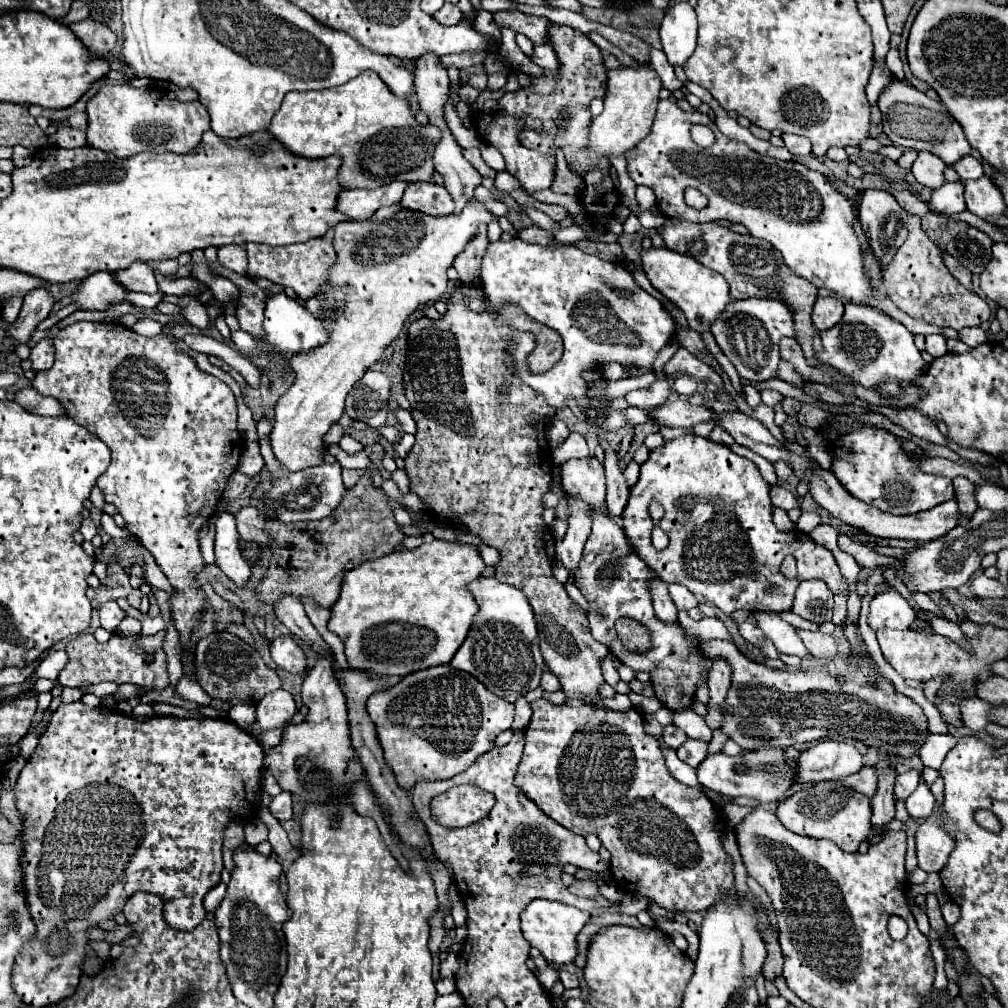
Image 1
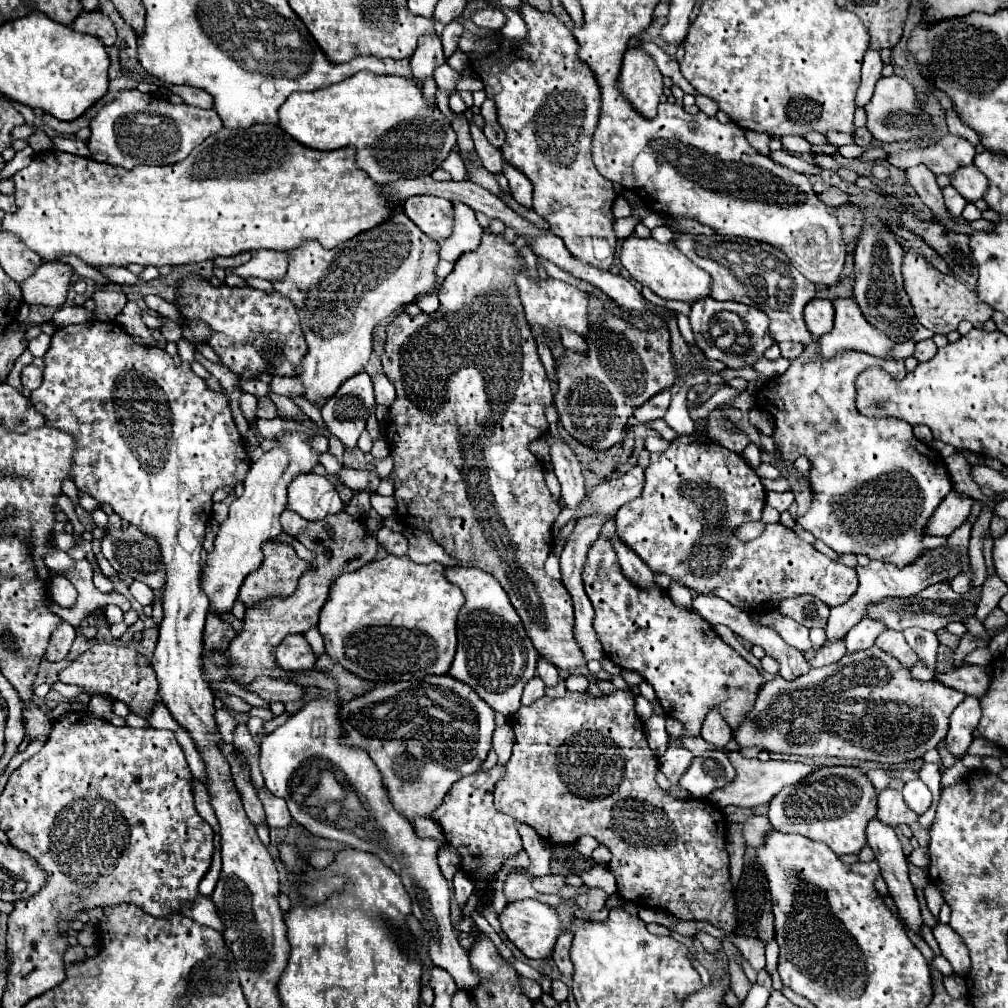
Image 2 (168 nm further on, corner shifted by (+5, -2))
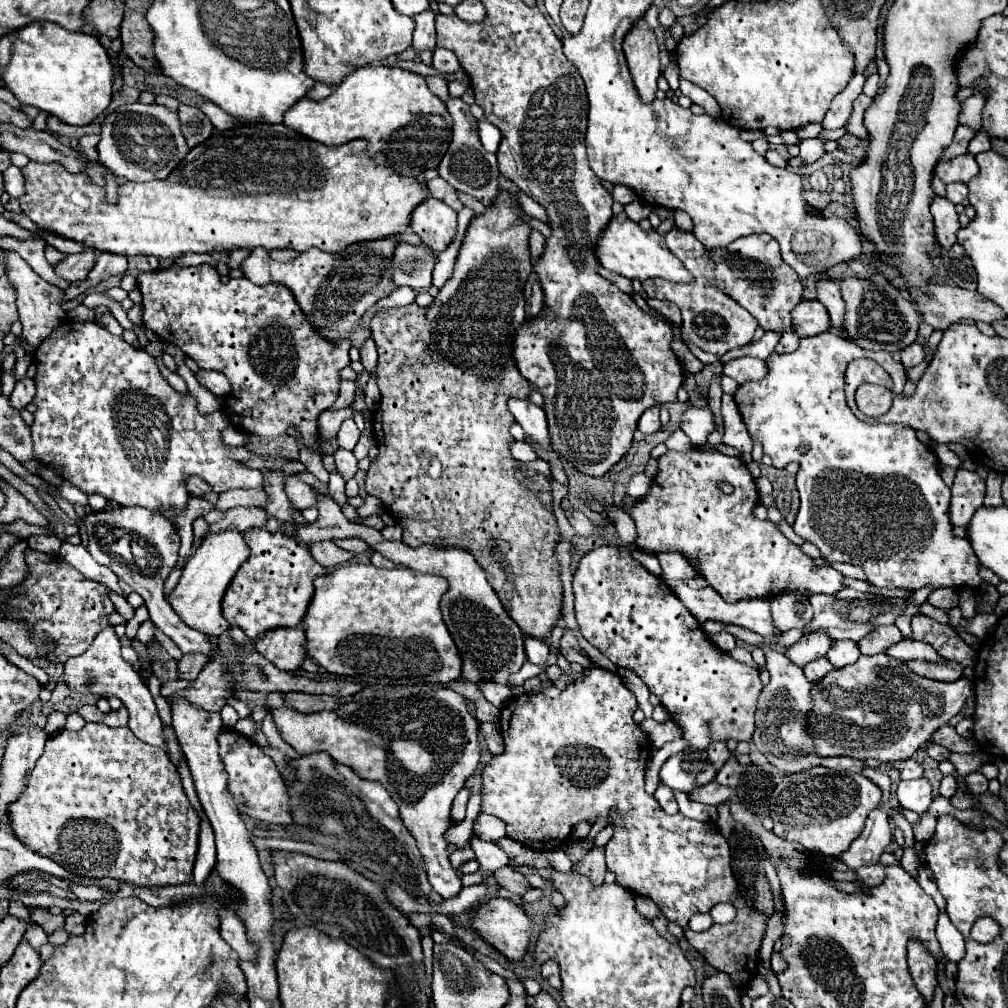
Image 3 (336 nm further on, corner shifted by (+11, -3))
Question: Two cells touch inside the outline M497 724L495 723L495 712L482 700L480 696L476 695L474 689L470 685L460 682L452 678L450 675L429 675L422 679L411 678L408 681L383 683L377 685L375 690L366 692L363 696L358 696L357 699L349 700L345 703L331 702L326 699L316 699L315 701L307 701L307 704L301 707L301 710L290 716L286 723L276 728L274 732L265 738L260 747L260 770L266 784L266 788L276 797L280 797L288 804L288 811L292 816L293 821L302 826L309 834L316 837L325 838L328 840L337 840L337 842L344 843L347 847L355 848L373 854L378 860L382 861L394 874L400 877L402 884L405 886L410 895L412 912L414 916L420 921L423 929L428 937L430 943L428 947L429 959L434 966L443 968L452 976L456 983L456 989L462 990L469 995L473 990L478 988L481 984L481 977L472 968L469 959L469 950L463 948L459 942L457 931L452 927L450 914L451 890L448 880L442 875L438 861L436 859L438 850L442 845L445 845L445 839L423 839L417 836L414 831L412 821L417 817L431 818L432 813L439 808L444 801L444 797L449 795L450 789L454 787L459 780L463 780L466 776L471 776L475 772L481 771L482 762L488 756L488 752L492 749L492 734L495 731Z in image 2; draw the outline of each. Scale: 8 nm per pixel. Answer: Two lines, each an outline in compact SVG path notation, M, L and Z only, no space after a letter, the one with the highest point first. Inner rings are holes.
M450 675L378 684L375 690L357 699L340 702L338 717L343 732L341 744L364 749L369 754L378 767L391 803L411 822L417 817L431 818L454 784L481 771L482 762L492 749L492 734L497 727L495 712L489 704L477 696L470 685Z
M326 699L307 701L301 710L290 716L286 723L276 728L265 738L260 747L260 770L266 788L276 797L280 797L288 804L288 811L293 821L302 826L309 834L328 840L337 840L347 847L355 848L373 854L382 861L394 874L400 877L410 895L412 912L420 921L430 943L428 947L429 959L434 966L443 968L452 976L456 989L469 995L481 984L481 977L472 968L469 950L463 948L459 942L457 931L452 927L450 914L451 890L448 880L442 875L436 859L438 850L445 845L445 839L423 839L417 836L413 823L399 812L387 795L386 785L382 776L364 749L342 745L342 725L338 717L339 704Z

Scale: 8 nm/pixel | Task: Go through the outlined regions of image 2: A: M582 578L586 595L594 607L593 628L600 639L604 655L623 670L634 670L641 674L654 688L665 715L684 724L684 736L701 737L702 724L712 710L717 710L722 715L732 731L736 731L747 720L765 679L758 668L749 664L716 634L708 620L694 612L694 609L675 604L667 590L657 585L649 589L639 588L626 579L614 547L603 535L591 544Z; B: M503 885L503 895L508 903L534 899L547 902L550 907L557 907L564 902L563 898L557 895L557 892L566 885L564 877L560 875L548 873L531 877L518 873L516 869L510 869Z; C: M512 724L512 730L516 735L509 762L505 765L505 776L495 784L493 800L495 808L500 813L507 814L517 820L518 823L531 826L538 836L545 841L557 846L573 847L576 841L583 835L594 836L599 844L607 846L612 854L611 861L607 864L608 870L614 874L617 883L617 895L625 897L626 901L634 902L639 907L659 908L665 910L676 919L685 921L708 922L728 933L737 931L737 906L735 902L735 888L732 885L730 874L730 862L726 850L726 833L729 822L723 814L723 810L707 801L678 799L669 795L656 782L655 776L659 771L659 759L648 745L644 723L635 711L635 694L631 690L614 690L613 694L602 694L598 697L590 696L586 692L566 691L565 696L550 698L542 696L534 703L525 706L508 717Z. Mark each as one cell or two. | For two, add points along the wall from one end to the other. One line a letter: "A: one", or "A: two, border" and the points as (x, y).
A: one
B: two, border (533, 877), (531, 884), (538, 891), (556, 893)
C: one

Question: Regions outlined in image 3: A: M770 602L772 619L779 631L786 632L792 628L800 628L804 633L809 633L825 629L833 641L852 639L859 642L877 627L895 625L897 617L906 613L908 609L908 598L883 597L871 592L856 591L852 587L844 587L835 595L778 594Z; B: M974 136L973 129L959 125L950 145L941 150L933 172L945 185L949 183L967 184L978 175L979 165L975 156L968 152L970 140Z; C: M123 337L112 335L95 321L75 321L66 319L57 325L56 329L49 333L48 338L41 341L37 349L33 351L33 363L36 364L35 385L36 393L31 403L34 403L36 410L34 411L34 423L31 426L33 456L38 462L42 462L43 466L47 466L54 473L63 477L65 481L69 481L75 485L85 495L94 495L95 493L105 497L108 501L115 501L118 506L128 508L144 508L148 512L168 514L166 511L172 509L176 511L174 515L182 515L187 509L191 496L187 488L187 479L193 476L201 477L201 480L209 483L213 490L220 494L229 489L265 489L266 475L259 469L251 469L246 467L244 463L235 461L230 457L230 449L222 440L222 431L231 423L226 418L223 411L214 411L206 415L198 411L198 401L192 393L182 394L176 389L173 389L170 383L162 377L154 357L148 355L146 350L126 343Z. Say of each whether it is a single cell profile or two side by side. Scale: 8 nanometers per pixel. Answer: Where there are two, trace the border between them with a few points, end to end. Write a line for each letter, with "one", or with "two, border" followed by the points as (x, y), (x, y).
A: two, border (809, 596), (808, 599), (813, 610), (813, 617), (802, 628)
B: two, border (969, 152), (953, 157), (938, 162)
C: one

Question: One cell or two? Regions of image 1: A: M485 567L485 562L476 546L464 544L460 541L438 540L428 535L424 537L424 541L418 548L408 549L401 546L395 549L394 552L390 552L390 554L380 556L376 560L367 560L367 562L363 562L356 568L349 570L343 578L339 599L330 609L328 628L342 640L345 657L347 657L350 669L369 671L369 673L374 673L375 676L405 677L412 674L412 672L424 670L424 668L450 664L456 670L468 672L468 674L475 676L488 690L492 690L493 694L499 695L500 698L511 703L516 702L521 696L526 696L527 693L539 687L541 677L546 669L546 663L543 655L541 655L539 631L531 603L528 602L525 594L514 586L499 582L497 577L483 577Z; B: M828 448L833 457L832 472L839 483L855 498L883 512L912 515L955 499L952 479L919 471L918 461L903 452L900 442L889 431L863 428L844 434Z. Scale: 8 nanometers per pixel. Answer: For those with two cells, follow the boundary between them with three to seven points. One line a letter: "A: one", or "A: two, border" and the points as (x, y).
A: two, border (482, 577), (475, 579), (467, 587), (478, 610), (449, 663)
B: one

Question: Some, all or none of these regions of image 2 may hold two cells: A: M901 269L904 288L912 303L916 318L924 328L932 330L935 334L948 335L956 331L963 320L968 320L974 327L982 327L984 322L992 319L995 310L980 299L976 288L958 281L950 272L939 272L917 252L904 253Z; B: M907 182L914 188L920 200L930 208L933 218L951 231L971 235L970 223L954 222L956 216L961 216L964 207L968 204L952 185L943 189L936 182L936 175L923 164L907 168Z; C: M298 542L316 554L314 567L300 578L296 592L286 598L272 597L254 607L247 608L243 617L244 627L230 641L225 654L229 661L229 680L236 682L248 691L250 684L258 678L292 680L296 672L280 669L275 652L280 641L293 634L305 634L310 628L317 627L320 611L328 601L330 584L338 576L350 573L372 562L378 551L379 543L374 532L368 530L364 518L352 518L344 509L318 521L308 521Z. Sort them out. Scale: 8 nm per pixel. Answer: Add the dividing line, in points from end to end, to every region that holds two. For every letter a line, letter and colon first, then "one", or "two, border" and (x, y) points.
A: one
B: two, border (942, 189), (945, 208), (954, 217)
C: one

